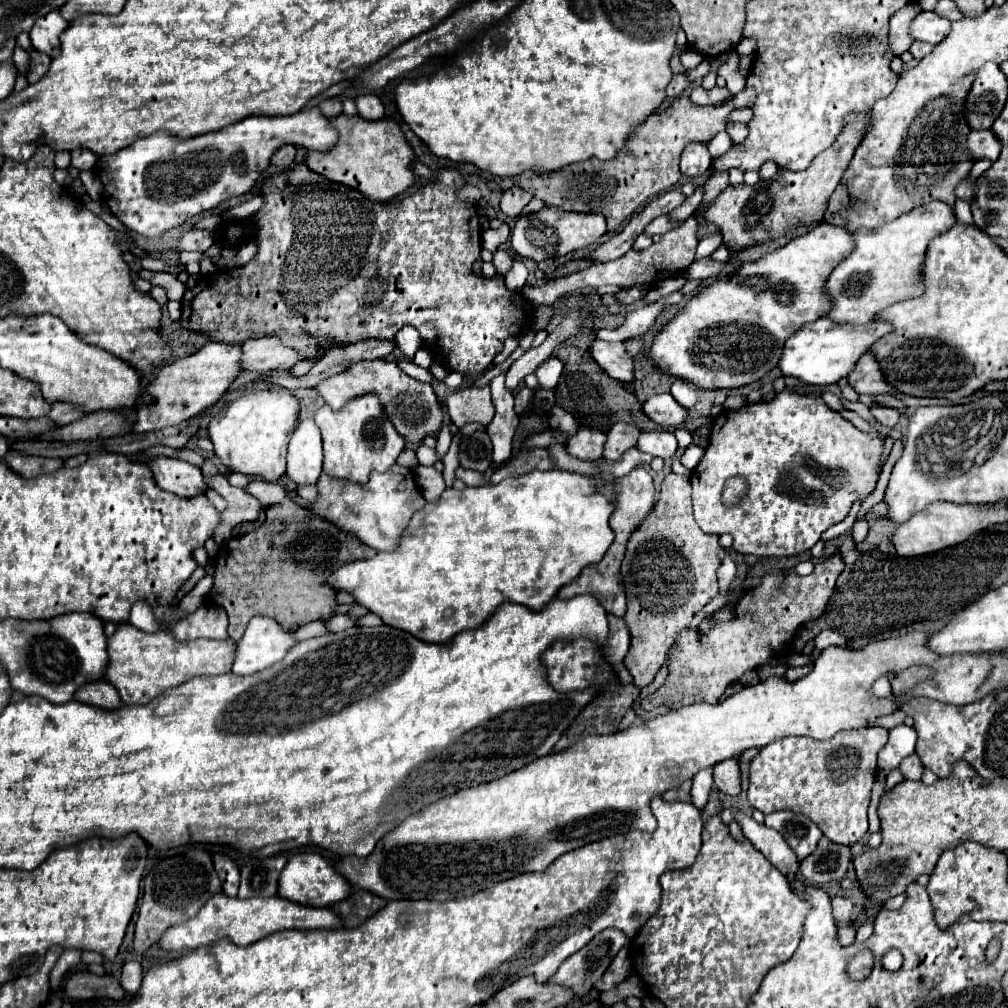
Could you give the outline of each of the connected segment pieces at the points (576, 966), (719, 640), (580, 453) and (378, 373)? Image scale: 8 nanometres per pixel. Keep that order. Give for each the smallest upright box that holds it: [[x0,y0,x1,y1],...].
[[547,930,629,998],[641,554,843,710],[565,430,605,460],[317,360,443,446]]

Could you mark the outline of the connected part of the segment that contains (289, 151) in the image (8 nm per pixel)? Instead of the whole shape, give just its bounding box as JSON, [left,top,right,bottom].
[271,146,297,170]

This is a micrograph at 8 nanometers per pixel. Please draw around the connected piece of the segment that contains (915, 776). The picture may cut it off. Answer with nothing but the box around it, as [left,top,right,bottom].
[899,756,925,780]

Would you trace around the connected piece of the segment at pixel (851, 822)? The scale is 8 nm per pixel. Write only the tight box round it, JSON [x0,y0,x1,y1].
[747,728,887,846]

